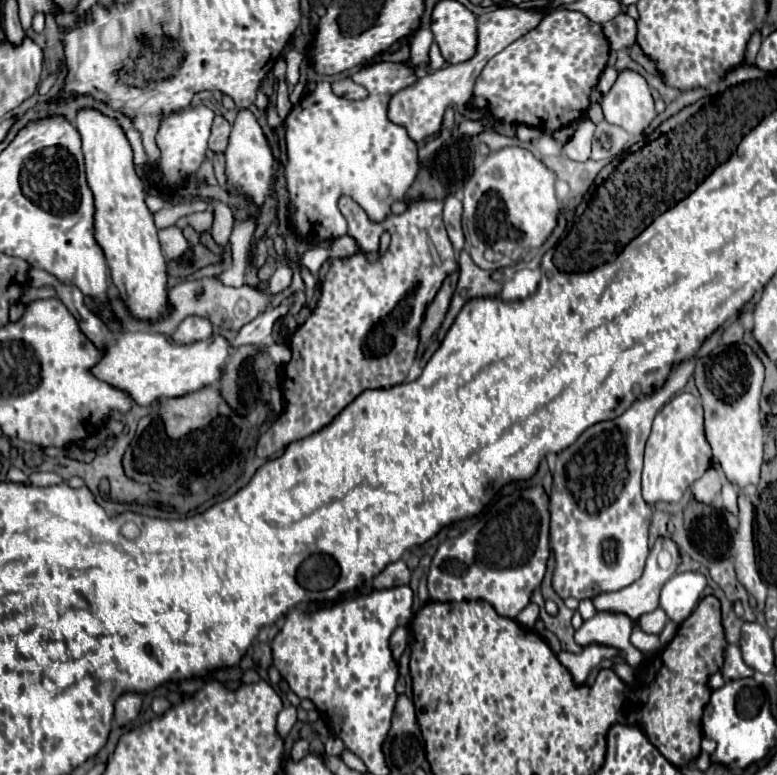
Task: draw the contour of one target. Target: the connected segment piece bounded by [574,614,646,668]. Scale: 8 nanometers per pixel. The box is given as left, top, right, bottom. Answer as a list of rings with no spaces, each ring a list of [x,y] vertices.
[[[596,614],[586,620],[580,630],[576,630],[576,644],[586,648],[590,644],[612,646],[624,653],[627,664],[638,667],[646,658],[630,643],[630,618],[622,618],[622,614]]]

